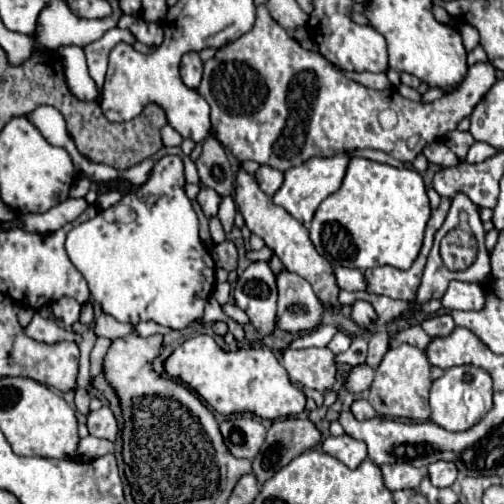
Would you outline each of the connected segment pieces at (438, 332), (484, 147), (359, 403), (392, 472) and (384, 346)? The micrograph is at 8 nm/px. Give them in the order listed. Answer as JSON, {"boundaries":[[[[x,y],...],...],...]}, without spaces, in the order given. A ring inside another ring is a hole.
{"boundaries":[[[[449,314],[445,316],[435,316],[435,318],[429,318],[421,324],[421,328],[431,336],[431,338],[445,338],[449,336],[453,330],[455,330],[455,322]]],[[[475,142],[471,148],[469,148],[469,154],[467,154],[467,162],[475,164],[475,162],[483,162],[487,158],[491,158],[493,154],[497,154],[497,150],[485,142]]],[[[355,400],[351,404],[351,412],[353,412],[353,416],[357,420],[369,420],[369,418],[375,416],[375,410],[373,410],[373,406],[367,400]]],[[[385,464],[385,466],[381,466],[381,472],[383,472],[385,486],[391,492],[417,490],[423,480],[423,472],[409,464]]],[[[381,330],[369,336],[369,354],[367,354],[367,364],[371,368],[377,368],[381,358],[385,356],[385,352],[389,350],[389,340],[391,340],[391,332],[389,330]]]]}

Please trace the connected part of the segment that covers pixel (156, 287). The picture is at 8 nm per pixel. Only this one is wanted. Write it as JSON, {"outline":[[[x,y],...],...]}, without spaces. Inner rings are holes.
{"outline":[[[163,156],[161,160],[155,162],[155,166],[153,166],[153,170],[151,170],[151,174],[149,174],[149,178],[147,178],[147,182],[143,186],[139,186],[135,192],[127,192],[115,206],[111,206],[107,210],[99,210],[99,214],[95,218],[91,218],[91,220],[75,226],[67,234],[67,244],[65,244],[67,254],[69,254],[71,262],[75,264],[75,268],[85,276],[93,300],[103,308],[105,314],[113,316],[119,322],[127,322],[127,324],[133,324],[135,326],[141,320],[155,320],[155,322],[159,322],[163,326],[171,326],[173,330],[181,330],[181,328],[189,326],[191,322],[195,322],[195,320],[199,320],[203,316],[203,306],[205,306],[207,298],[213,292],[215,262],[213,262],[211,254],[205,250],[205,246],[201,244],[201,238],[199,238],[199,220],[197,220],[197,214],[193,210],[191,200],[185,194],[185,184],[187,184],[187,180],[185,180],[185,172],[183,172],[181,158],[179,156]]]}

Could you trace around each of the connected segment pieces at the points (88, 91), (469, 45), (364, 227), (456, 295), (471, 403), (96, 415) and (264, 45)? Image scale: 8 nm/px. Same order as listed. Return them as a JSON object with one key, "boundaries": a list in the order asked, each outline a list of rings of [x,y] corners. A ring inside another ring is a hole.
{"boundaries":[[[[63,46],[57,54],[65,58],[65,80],[71,94],[83,100],[87,96],[97,96],[97,86],[87,68],[85,50],[81,46]]],[[[463,24],[459,28],[459,34],[463,36],[463,46],[467,48],[467,52],[471,52],[473,48],[479,46],[479,34],[477,34],[477,28],[469,26],[469,24]]],[[[355,156],[349,162],[343,186],[319,204],[319,208],[313,216],[311,228],[309,228],[309,236],[311,236],[315,250],[325,260],[329,260],[331,266],[367,270],[367,268],[377,268],[377,266],[387,264],[387,266],[393,266],[399,270],[407,270],[407,268],[411,268],[411,264],[415,262],[415,258],[421,250],[421,242],[423,242],[423,234],[425,234],[429,216],[431,216],[431,206],[429,206],[427,190],[425,190],[421,174],[417,170],[393,168],[387,164],[379,164],[379,162],[367,160],[367,158]]],[[[453,280],[441,300],[447,310],[483,310],[485,292],[481,284]]],[[[455,366],[445,370],[445,374],[431,386],[431,420],[449,432],[463,432],[473,428],[491,408],[491,376],[477,366]]],[[[103,406],[101,410],[91,412],[87,416],[87,428],[89,428],[89,434],[97,436],[97,438],[115,440],[115,436],[117,436],[117,422],[115,422],[113,412],[107,406]]],[[[257,6],[257,22],[251,32],[219,48],[217,54],[205,62],[199,94],[211,106],[211,124],[217,140],[227,146],[239,162],[255,160],[281,172],[303,164],[313,156],[333,156],[339,150],[373,148],[381,150],[401,162],[411,162],[427,144],[439,142],[447,132],[455,130],[459,120],[469,116],[479,100],[495,84],[495,68],[489,62],[477,62],[469,68],[463,84],[441,96],[431,104],[419,104],[403,98],[393,90],[371,90],[349,80],[343,72],[333,68],[321,54],[301,48],[285,28],[281,28],[265,6]],[[383,112],[393,114],[393,122],[381,122]]]]}

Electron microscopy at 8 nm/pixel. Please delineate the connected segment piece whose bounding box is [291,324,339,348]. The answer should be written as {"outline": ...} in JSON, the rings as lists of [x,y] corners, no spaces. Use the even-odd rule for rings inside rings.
{"outline":[[[323,326],[323,332],[309,332],[291,342],[291,348],[309,348],[309,346],[327,346],[331,338],[337,334],[339,326]]]}

